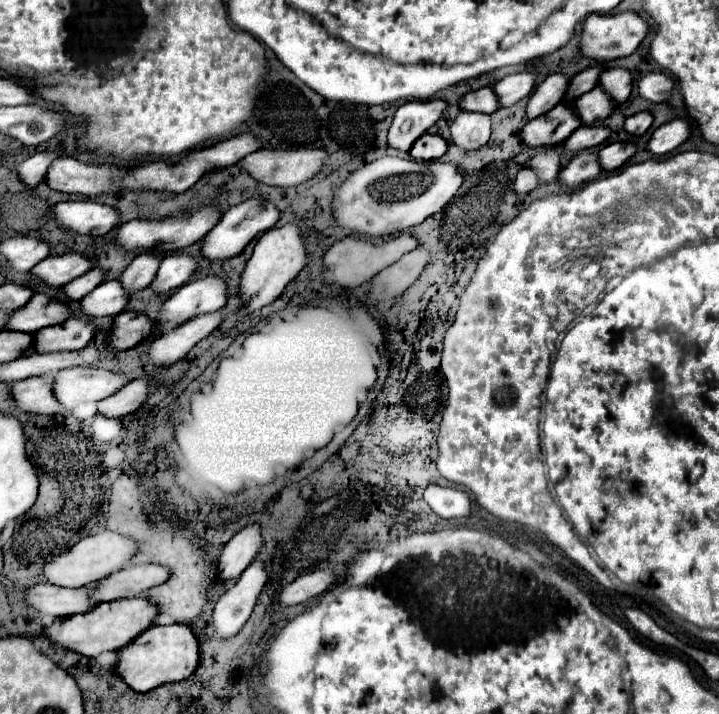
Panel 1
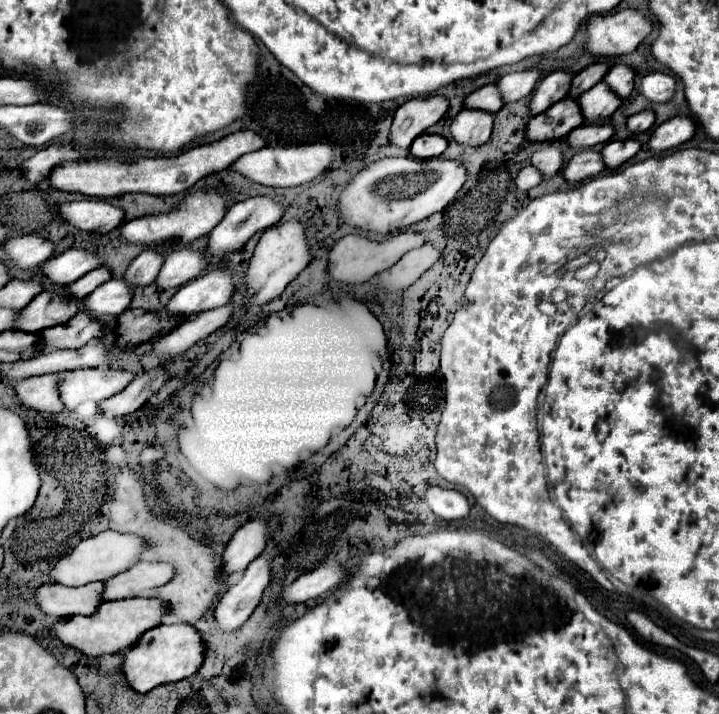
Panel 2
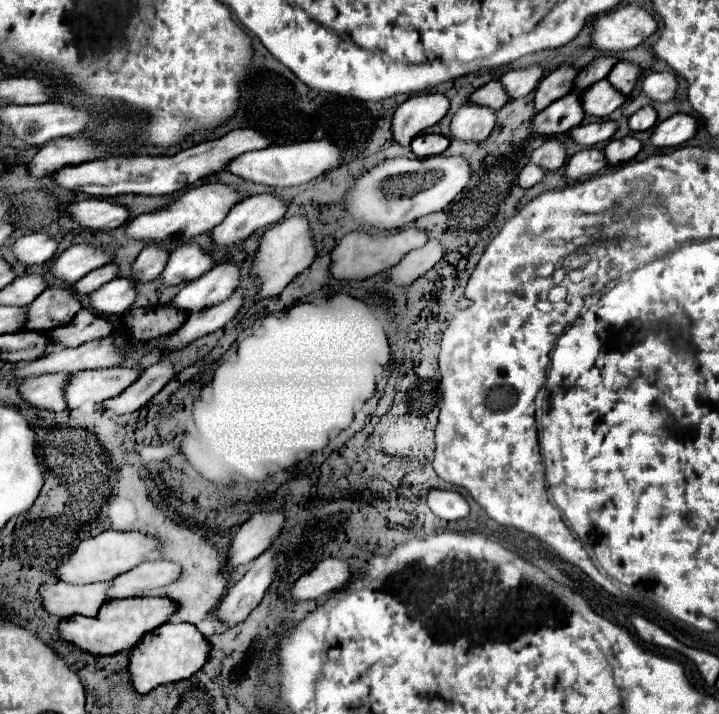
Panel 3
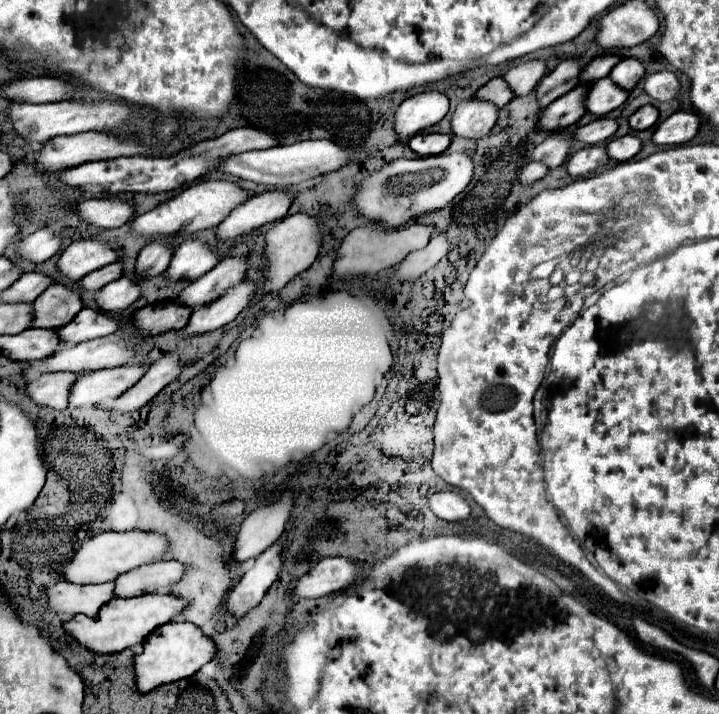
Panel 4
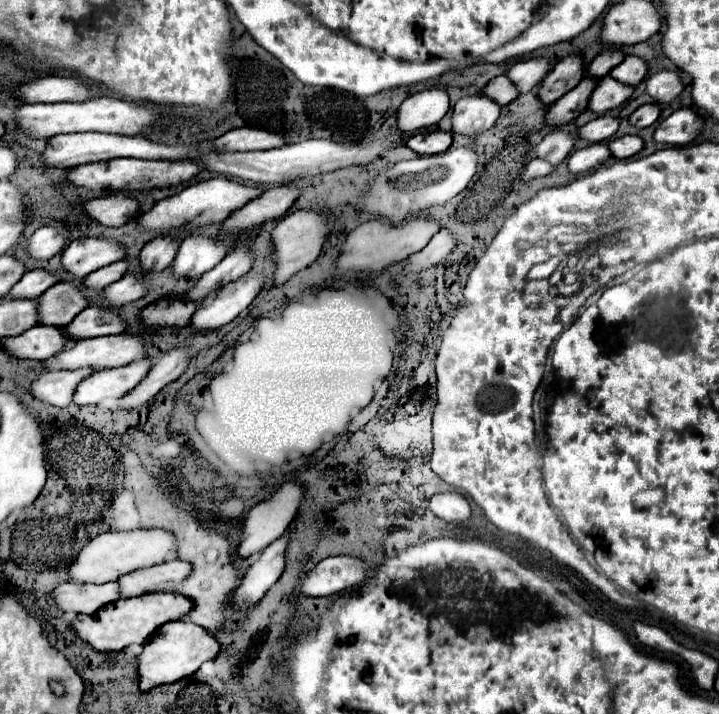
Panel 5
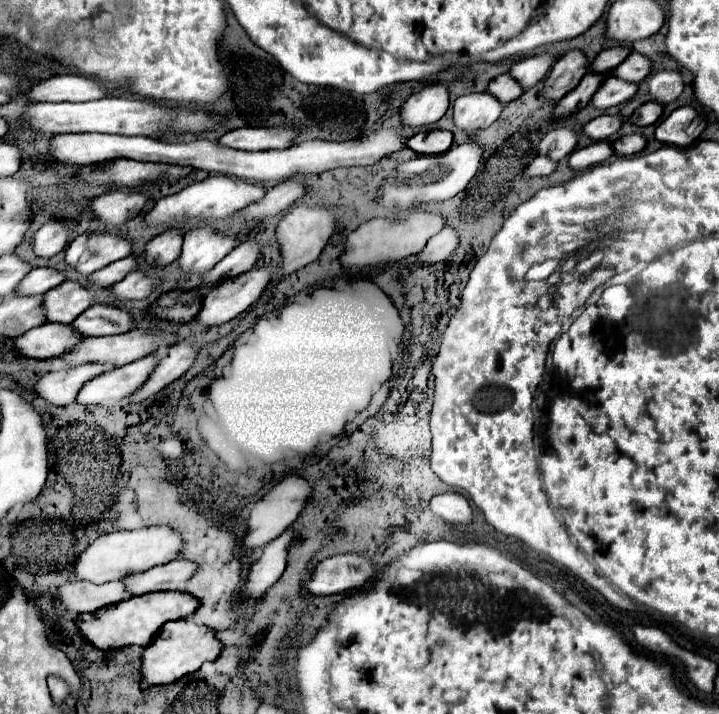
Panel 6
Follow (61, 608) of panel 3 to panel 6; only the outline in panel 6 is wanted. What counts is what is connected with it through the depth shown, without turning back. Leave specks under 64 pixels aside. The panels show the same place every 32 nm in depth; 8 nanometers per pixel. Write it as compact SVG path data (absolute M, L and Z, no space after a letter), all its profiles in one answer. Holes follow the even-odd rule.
M86 580L70 582L60 588L60 602L76 614L82 612L96 612L108 604L116 604L124 598L124 584L120 582L106 582L106 584L92 584Z

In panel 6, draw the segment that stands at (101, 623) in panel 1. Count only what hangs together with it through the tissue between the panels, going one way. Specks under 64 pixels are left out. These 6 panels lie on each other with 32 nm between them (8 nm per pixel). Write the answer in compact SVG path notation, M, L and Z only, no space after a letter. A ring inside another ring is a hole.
M150 592L144 596L132 596L112 606L104 606L94 614L80 614L78 628L80 632L96 646L96 648L124 648L124 646L146 646L152 642L154 634L168 620L188 618L196 612L200 600L196 596L188 596L188 592Z

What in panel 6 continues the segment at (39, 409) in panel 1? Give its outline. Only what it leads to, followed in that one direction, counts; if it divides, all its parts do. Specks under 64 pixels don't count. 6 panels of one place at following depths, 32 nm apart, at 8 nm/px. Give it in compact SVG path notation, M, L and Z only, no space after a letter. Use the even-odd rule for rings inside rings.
M80 364L72 368L62 368L58 372L44 374L34 390L44 400L56 406L66 406L76 400L76 392L80 392L80 388L88 380L92 380L92 376L100 372L110 372L112 368L112 364Z

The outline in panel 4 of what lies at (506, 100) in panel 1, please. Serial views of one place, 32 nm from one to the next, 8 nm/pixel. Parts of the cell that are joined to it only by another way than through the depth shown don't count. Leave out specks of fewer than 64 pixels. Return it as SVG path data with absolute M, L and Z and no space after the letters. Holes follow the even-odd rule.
M530 60L526 64L512 66L504 78L510 84L510 88L516 92L516 96L524 96L532 92L532 88L538 86L542 76L546 74L546 62L542 60Z

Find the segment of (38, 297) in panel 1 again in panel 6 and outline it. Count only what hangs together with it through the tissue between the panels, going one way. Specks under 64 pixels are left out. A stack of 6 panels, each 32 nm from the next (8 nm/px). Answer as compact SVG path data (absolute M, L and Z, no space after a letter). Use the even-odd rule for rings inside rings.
M62 282L60 286L48 290L44 294L44 308L48 322L70 324L80 316L80 312L88 310L94 304L94 294L78 282Z

